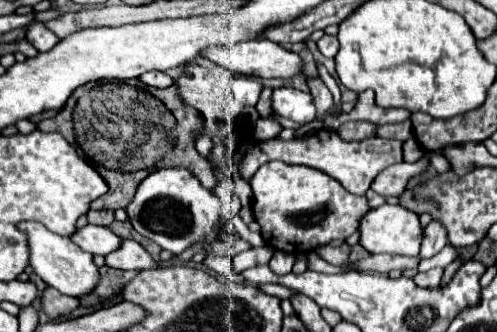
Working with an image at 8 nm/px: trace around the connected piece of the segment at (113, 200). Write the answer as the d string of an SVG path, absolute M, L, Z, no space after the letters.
M104 171L104 181L108 183L108 193L90 203L92 209L124 209L136 193L136 187L146 177L146 171L136 173L120 173L120 171Z

